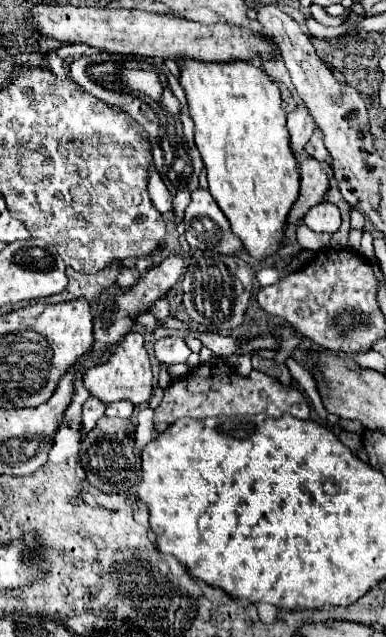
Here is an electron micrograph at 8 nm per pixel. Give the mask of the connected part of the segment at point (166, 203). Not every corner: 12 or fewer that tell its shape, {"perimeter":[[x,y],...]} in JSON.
{"perimeter":[[155,166],[149,170],[149,194],[161,214],[171,212],[171,194]]}

